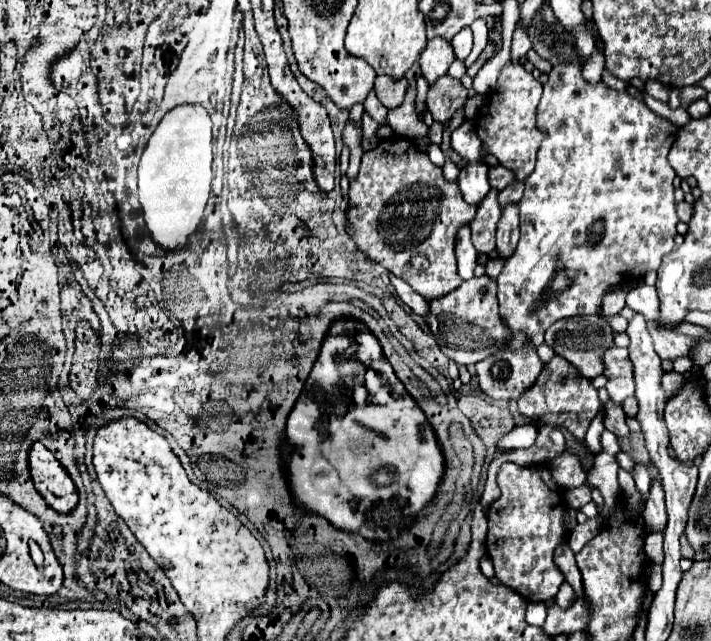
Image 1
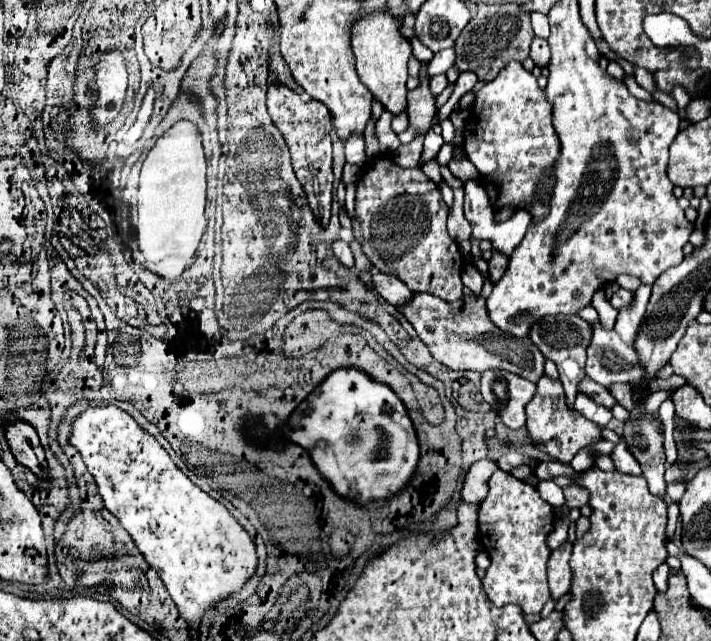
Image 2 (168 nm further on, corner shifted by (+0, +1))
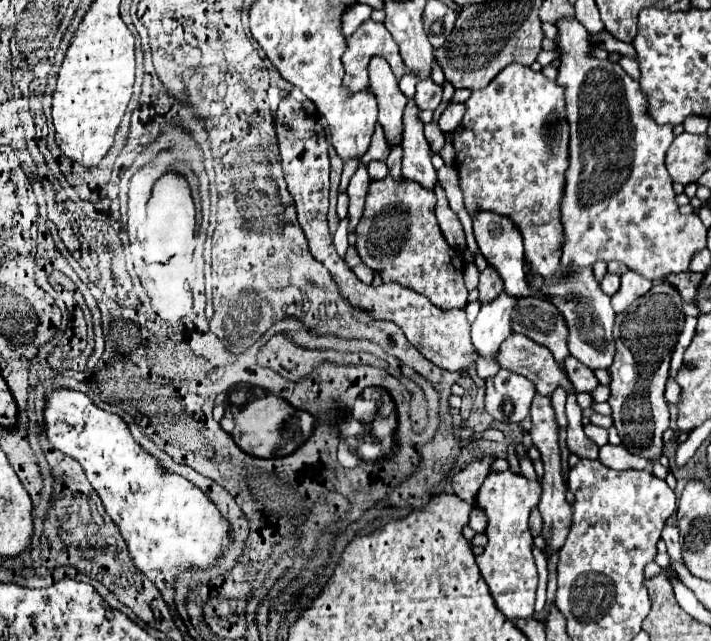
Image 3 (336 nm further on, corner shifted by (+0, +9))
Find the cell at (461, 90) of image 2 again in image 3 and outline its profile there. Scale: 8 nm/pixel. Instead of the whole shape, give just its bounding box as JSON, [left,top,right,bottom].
[425,121,445,153]

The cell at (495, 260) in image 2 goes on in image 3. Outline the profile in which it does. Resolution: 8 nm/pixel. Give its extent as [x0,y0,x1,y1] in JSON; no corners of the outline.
[479,267,503,303]

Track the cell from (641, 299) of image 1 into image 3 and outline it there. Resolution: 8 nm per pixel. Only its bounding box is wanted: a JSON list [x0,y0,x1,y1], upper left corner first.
[601,275,619,295]

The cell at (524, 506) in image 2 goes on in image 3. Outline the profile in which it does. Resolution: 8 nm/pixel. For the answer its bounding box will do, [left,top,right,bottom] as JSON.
[477,471,541,619]

